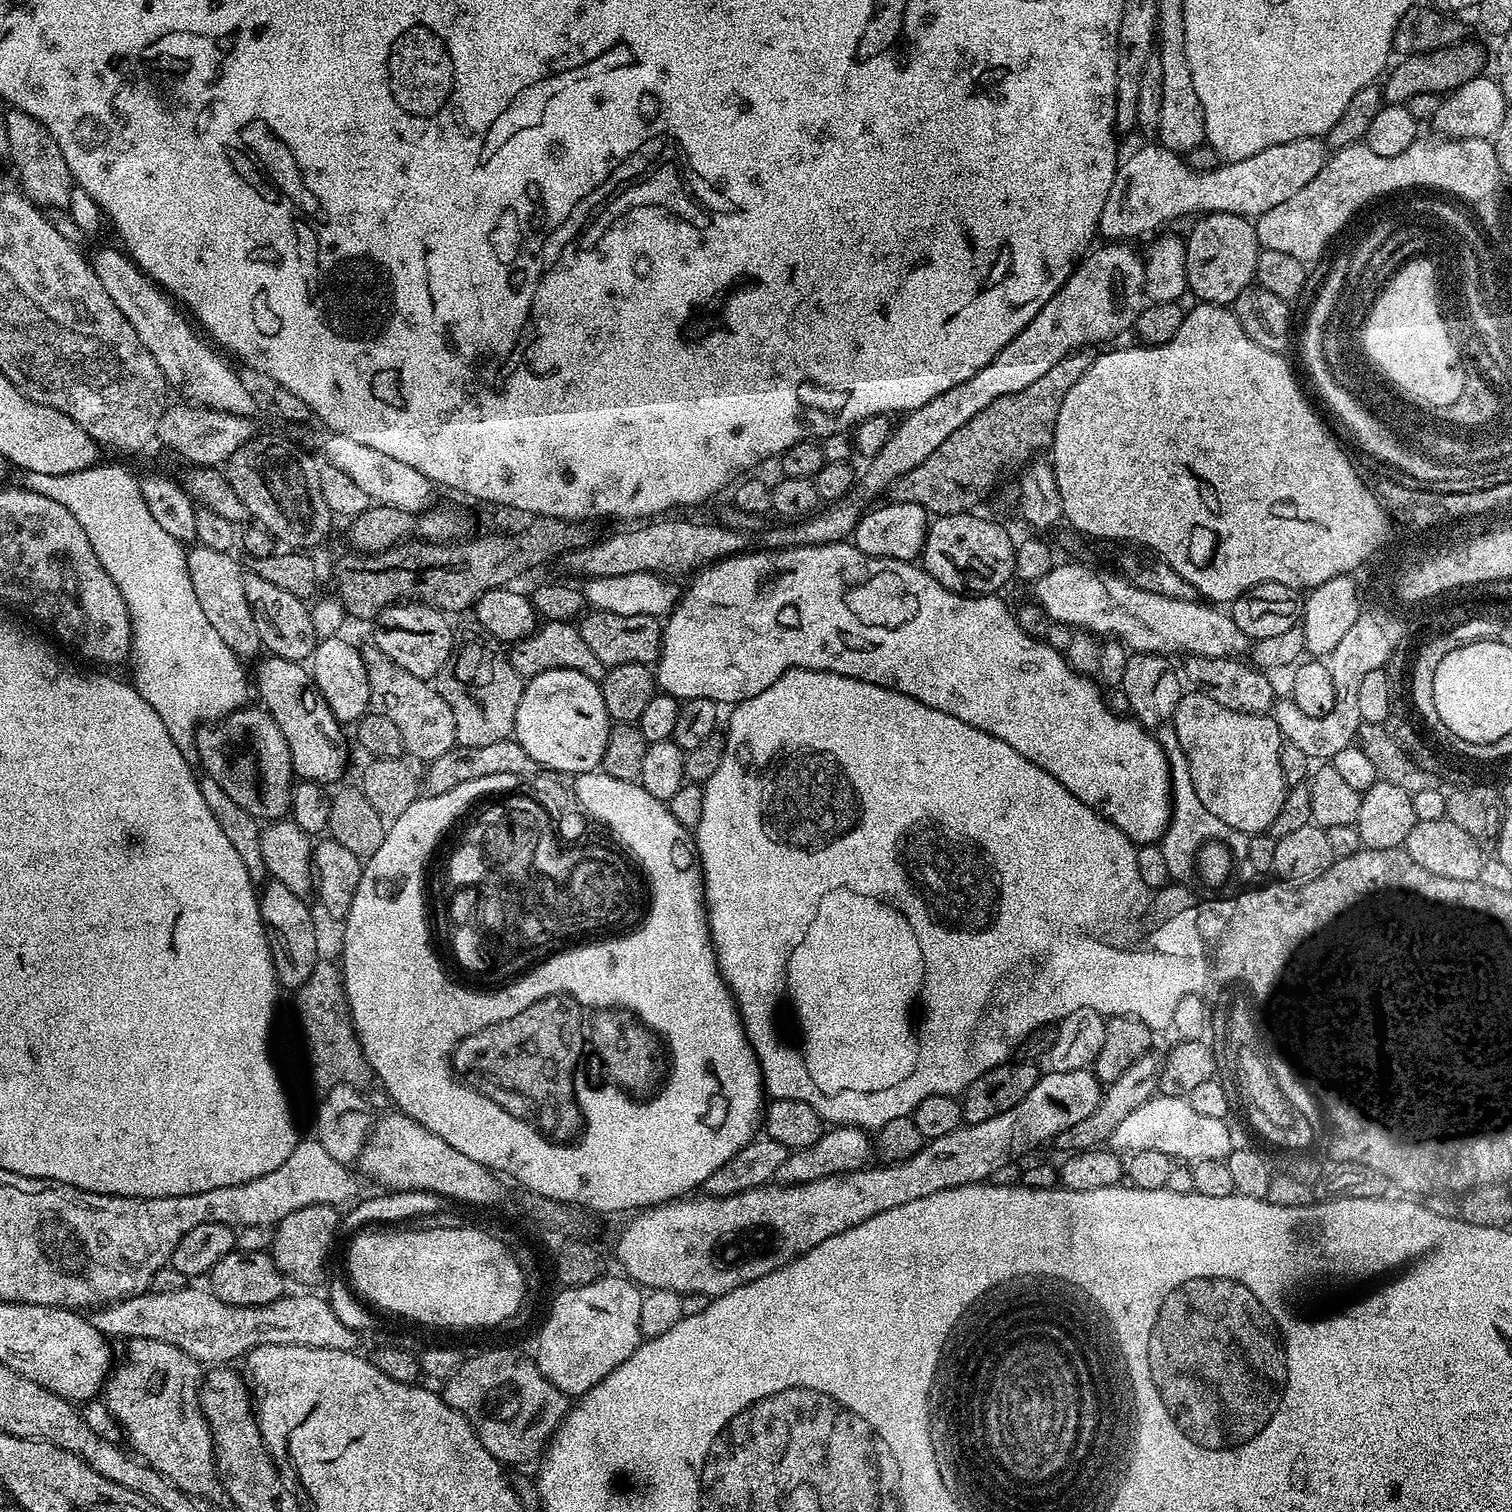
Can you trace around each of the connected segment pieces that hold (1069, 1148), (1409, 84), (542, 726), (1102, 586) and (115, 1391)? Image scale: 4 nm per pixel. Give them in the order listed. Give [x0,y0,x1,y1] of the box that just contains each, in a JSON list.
[[1054,1054,1161,1153],[1382,42,1484,105],[514,670,610,772],[1034,562,1250,658],[102,1338,224,1502]]

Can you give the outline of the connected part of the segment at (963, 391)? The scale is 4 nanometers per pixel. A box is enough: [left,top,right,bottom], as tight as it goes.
[858,242,1146,496]

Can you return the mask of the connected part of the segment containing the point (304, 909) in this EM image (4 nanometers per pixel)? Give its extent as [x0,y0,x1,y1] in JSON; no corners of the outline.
[259,879,321,990]

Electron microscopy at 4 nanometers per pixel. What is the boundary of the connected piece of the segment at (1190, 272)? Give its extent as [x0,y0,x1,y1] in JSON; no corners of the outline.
[1186,212,1261,305]

